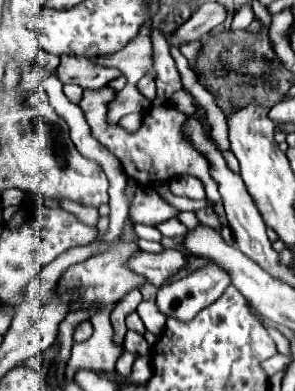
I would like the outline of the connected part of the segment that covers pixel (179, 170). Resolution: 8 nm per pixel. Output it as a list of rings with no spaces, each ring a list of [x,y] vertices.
[[[103,86],[97,90],[83,90],[83,100],[79,102],[79,106],[83,108],[85,120],[91,126],[93,136],[119,158],[119,162],[125,170],[125,176],[135,180],[139,186],[153,188],[165,180],[171,180],[177,174],[193,174],[193,176],[201,178],[201,182],[205,182],[209,200],[213,200],[213,202],[221,200],[217,182],[211,176],[209,160],[189,142],[189,138],[185,138],[185,132],[181,132],[183,124],[187,120],[185,114],[181,110],[177,110],[175,106],[171,106],[171,108],[151,106],[147,110],[147,114],[143,116],[141,128],[137,132],[127,132],[119,124],[111,124],[107,118],[107,110],[109,110],[109,104],[115,100],[115,94],[117,92],[111,86]]]

